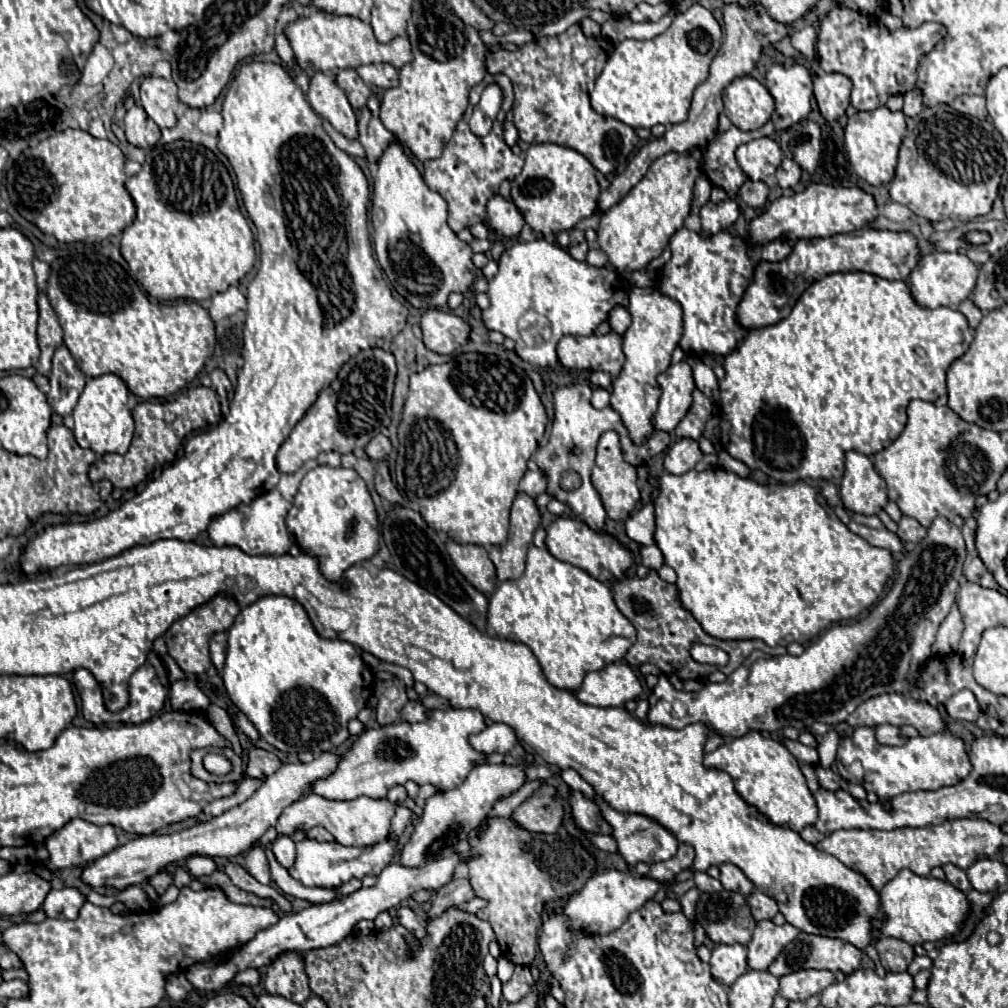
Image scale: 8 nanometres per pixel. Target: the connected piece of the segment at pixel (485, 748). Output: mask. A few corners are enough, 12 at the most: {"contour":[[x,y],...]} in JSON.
{"contour":[[492,723],[470,737],[478,753],[508,753],[516,733],[504,723]]}

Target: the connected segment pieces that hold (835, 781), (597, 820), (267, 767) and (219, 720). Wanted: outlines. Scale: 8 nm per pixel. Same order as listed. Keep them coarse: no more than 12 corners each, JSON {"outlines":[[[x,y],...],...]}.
{"outlines":[[[815,767],[819,785],[837,791],[839,777],[830,768]],[[572,791],[570,809],[576,827],[610,833],[596,803]],[[264,749],[248,753],[248,777],[266,777],[280,759]],[[218,705],[206,709],[210,723],[232,743],[234,753],[244,757],[236,729],[226,709]]]}

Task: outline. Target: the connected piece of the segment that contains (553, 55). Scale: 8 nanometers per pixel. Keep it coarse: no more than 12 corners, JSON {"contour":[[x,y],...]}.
{"contour":[[578,25],[488,73],[514,87],[526,143],[582,153],[600,173],[626,165],[638,135],[590,107],[612,53]]}

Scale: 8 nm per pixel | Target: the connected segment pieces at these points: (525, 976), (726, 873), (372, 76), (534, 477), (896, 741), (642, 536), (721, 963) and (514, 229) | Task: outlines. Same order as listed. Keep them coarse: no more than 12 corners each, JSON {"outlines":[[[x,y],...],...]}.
{"outlines":[[[518,965],[502,985],[506,1001],[518,1003],[530,995],[534,979],[530,969]],[[720,865],[724,889],[748,897],[752,881],[736,865]],[[388,63],[360,65],[358,75],[372,87],[398,87]],[[528,471],[520,491],[536,499],[546,491],[542,471]],[[878,725],[880,745],[904,745],[906,739],[894,725]],[[652,503],[626,521],[626,535],[654,545]],[[716,945],[712,977],[722,985],[748,971],[744,945]],[[498,193],[486,203],[488,227],[516,237],[526,225],[518,207]]]}

